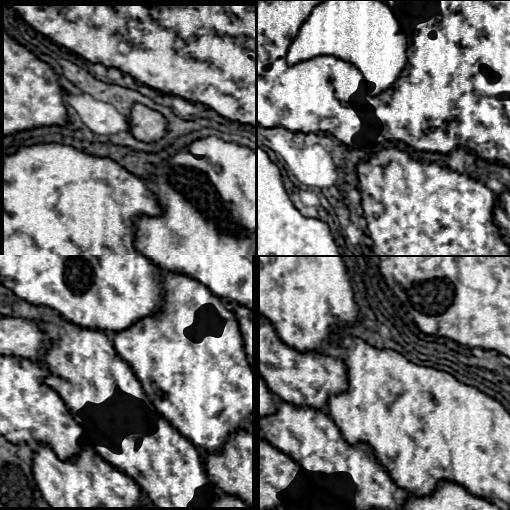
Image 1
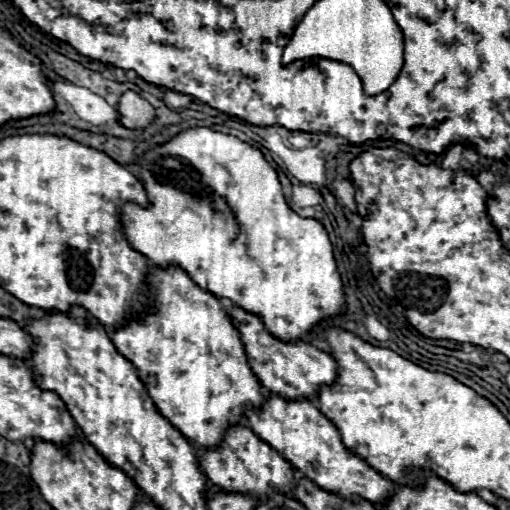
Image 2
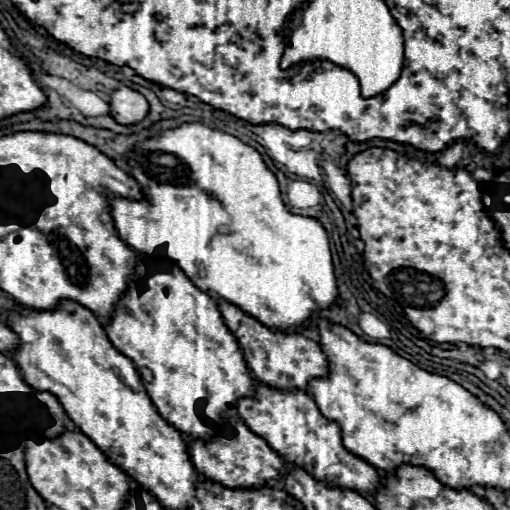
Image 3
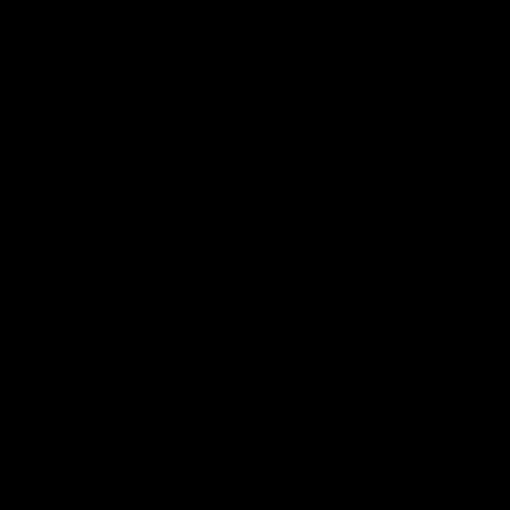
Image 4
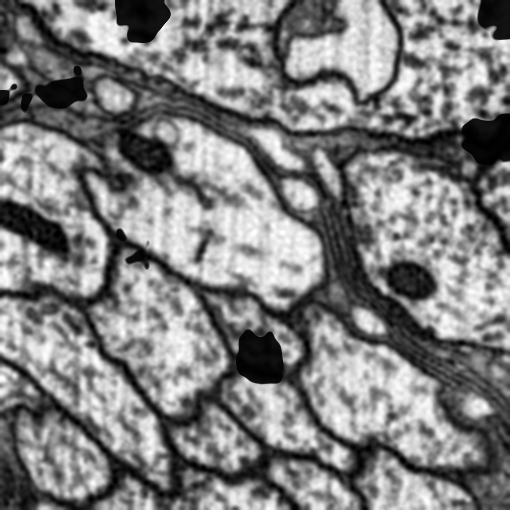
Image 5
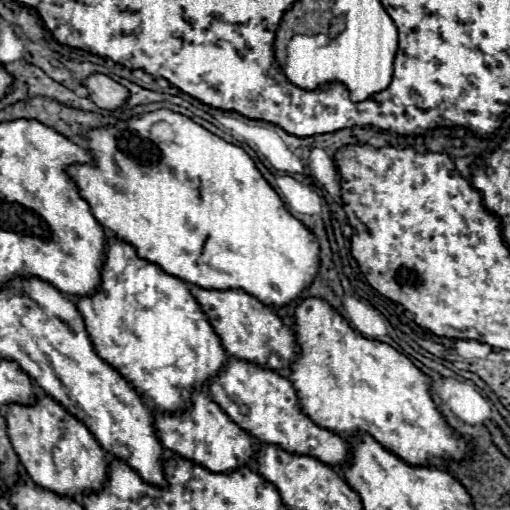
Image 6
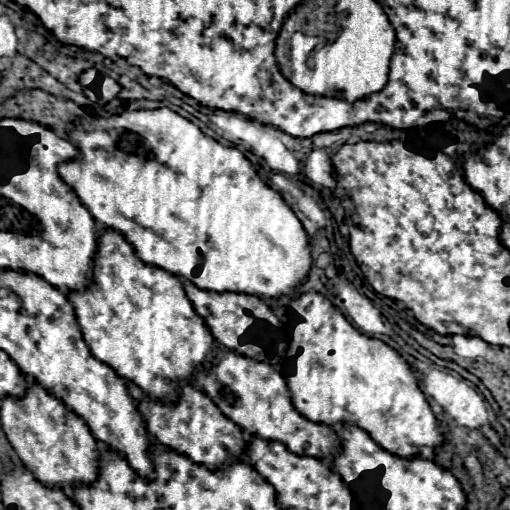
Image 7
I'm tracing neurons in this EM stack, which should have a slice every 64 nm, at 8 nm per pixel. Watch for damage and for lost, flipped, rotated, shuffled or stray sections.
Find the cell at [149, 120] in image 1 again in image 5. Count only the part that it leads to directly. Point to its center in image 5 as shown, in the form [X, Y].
[117, 100]

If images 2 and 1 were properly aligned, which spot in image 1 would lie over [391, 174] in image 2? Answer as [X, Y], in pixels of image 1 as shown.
[394, 174]

